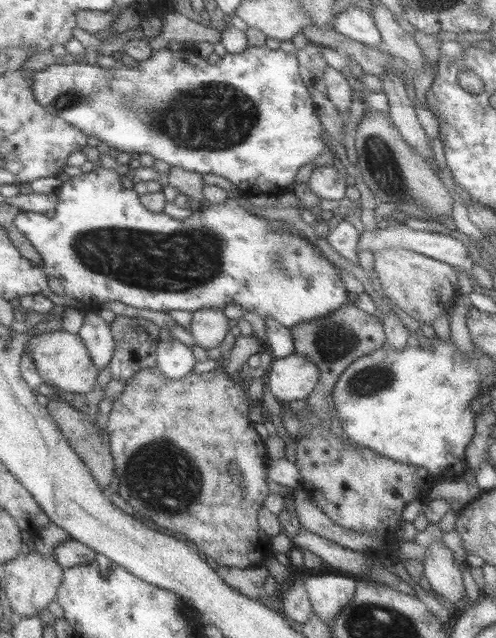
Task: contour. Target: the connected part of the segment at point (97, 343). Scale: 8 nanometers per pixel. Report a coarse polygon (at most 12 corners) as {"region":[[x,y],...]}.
{"region":[[97,310],[87,312],[79,333],[101,370],[117,350],[111,325]]}

